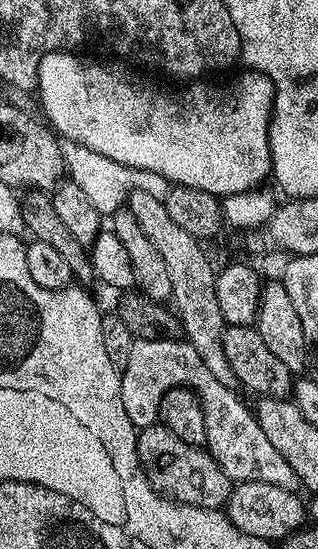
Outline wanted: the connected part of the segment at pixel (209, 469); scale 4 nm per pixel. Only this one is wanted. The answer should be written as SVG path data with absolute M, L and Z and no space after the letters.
M157 423L137 432L136 450L146 479L157 493L163 493L172 501L180 501L184 505L194 507L220 509L227 506L234 482L224 474L222 467L218 467L207 448L178 439L178 435Z

